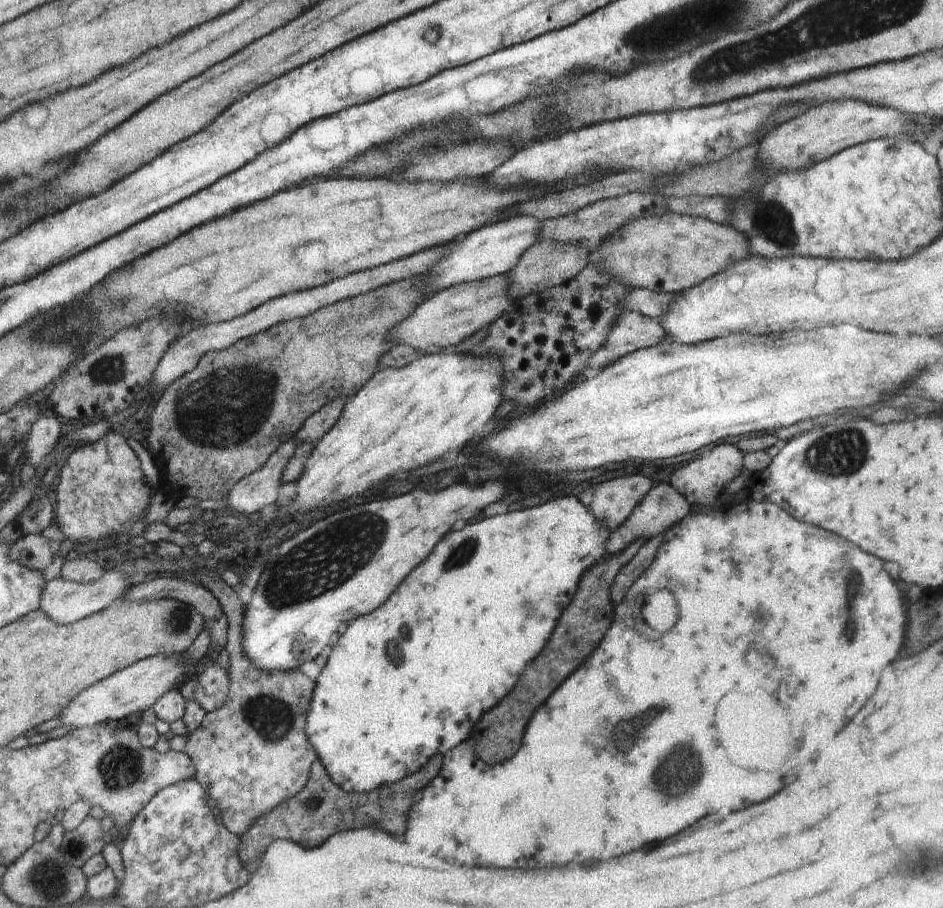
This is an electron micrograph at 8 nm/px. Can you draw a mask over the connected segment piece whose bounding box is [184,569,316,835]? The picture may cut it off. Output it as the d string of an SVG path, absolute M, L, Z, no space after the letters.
M200 569L196 574L218 599L229 620L228 642L224 648L229 652L227 670L232 681L225 704L218 710L206 713L201 725L189 734L184 753L196 764L197 781L210 793L210 798L218 802L217 807L220 809L223 825L234 831L234 834L244 835L260 814L265 815L282 801L288 801L296 796L305 788L310 778L312 762L316 760L316 750L307 738L305 726L316 682L312 682L308 676L300 672L276 670L269 673L259 669L245 653L243 645L243 616L246 605L241 603L232 587L224 583L219 573Z

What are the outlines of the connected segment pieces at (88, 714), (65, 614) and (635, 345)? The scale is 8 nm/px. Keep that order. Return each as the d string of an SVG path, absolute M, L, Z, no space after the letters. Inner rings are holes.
M157 654L146 657L142 661L111 674L96 685L84 689L69 705L61 712L62 726L89 727L102 723L118 723L122 719L142 712L154 706L162 696L174 689L179 689L187 678L190 678L190 668L197 664L186 666L180 660L180 654Z
M112 569L105 571L100 580L91 583L77 583L60 577L46 585L41 598L40 609L52 618L54 622L72 624L72 622L78 622L80 618L86 618L86 616L100 612L120 600L132 586L134 584L126 582L120 572Z
M634 311L622 312L609 340L595 352L587 367L605 369L624 355L656 346L668 338L667 330L658 321Z

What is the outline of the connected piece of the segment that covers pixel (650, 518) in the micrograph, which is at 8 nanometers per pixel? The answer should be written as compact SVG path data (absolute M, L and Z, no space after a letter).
M658 484L650 489L641 500L640 505L633 510L628 521L614 529L609 538L609 552L618 555L624 549L636 542L638 539L650 539L663 535L666 530L676 523L684 520L687 514L692 510L689 502L683 494L680 494L673 486L668 484Z

